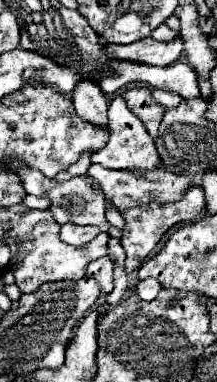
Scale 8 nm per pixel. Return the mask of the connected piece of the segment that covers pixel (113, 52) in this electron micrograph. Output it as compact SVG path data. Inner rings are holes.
M144 37L132 45L114 45L114 43L104 45L104 51L108 51L108 57L146 63L146 65L172 65L180 57L182 49L184 49L182 39L160 43L160 41L154 41L152 37Z

